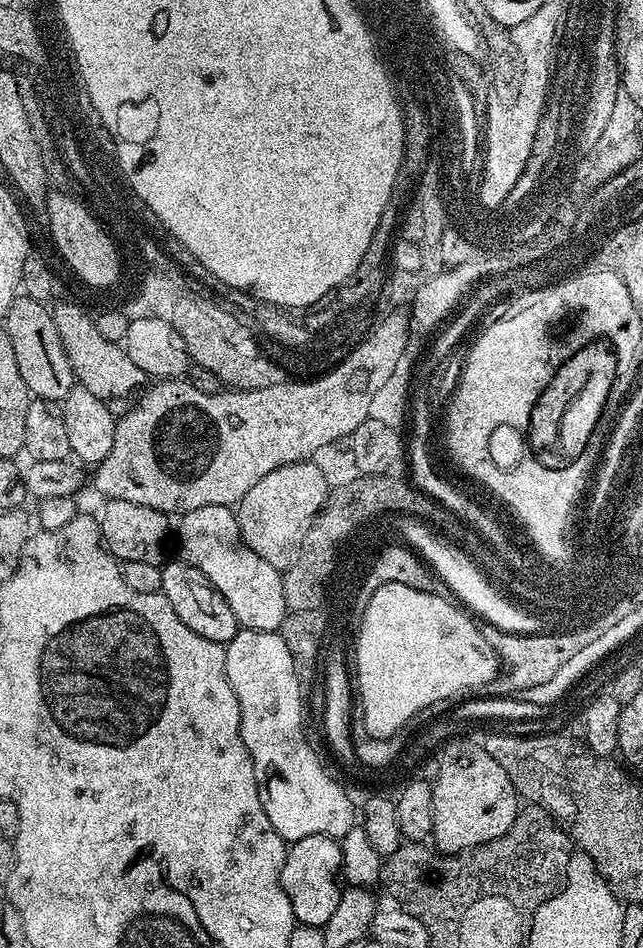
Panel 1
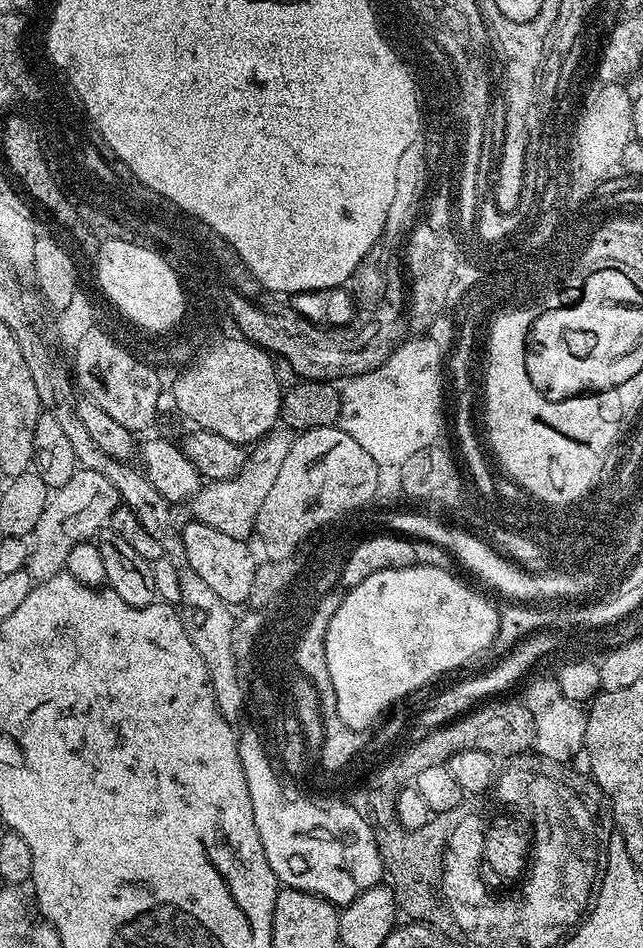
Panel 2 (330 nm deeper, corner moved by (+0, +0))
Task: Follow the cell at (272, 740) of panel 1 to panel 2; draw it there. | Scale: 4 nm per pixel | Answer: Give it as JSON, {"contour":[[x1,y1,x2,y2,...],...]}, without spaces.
{"contour":[[255,730,241,731,238,754,242,774,246,774,246,790,250,790,254,826,258,826,258,838,262,838,262,850,266,850,270,870,274,870,283,887,321,896,337,906,354,902,358,894,381,883,386,872,374,828,365,827,363,819,340,804,316,808,287,798,276,784,264,753,260,752,259,737]]}

